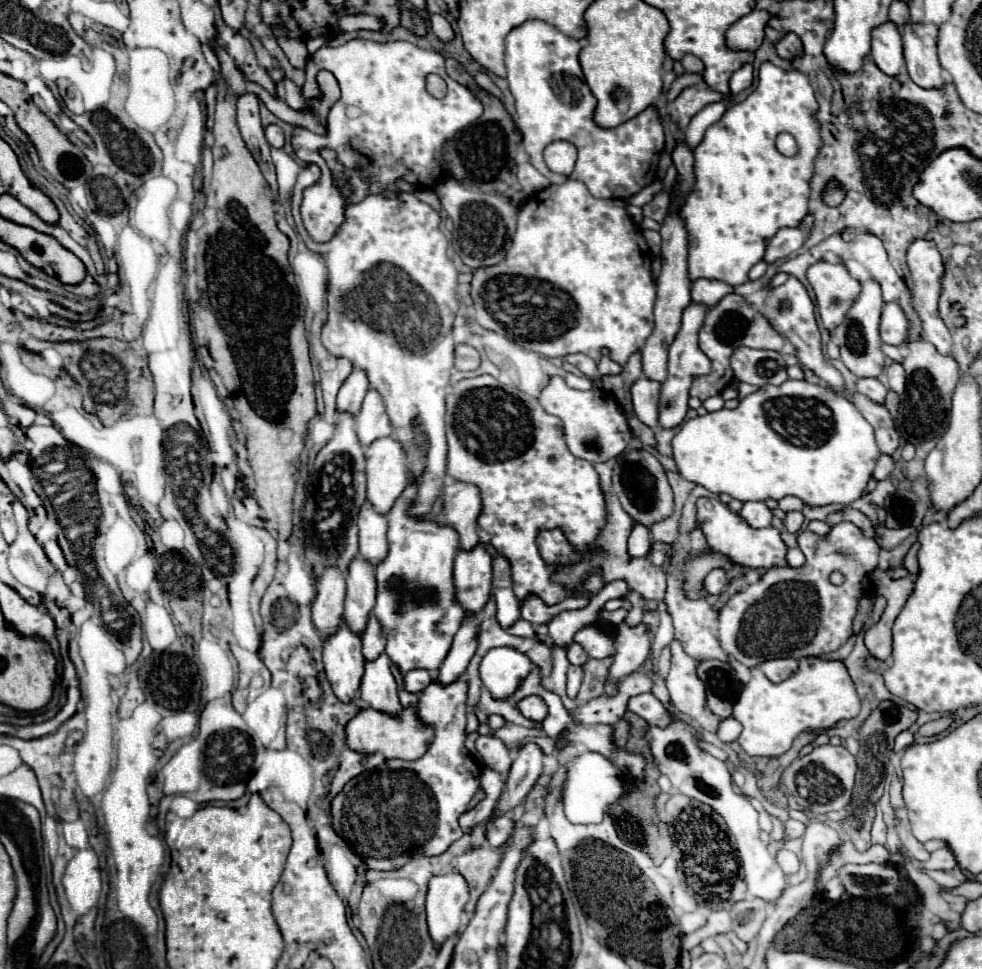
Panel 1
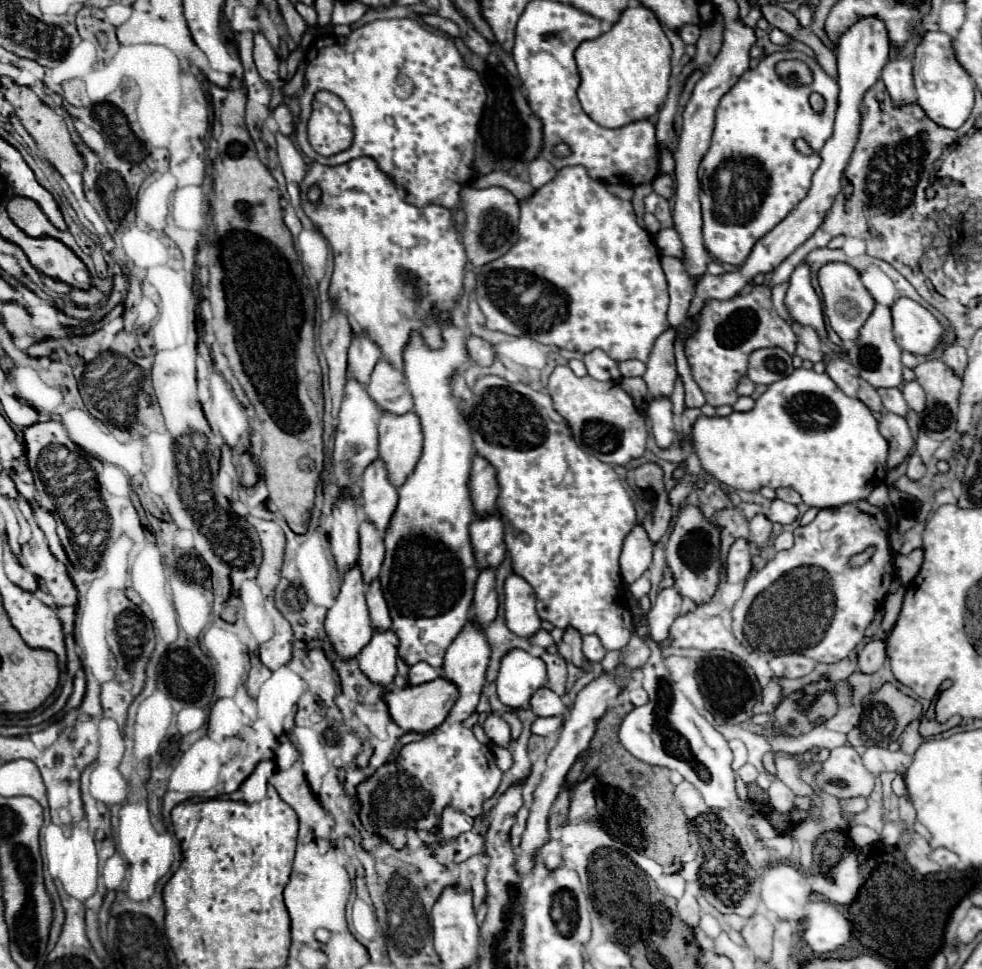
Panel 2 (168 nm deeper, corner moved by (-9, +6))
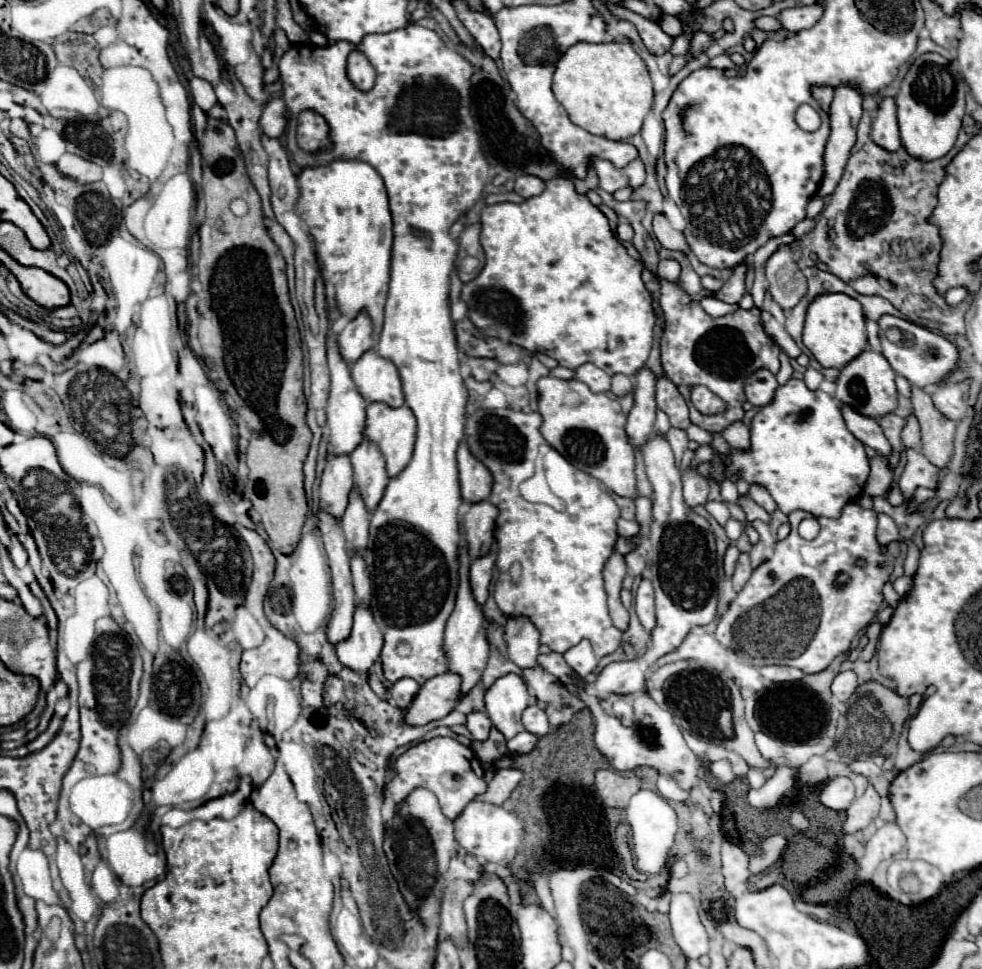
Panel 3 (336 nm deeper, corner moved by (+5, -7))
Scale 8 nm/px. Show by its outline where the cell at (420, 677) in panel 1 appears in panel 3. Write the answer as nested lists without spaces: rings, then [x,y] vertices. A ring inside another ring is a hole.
[[[407,677],[407,679],[399,679],[397,683],[393,683],[393,687],[389,691],[389,697],[393,699],[393,703],[399,709],[405,709],[413,701],[417,691],[419,691],[419,683],[415,679]]]

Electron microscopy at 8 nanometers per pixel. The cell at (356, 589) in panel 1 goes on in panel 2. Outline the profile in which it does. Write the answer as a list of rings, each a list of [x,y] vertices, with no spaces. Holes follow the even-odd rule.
[[[369,520],[361,522],[359,546],[361,546],[359,566],[361,566],[361,572],[363,572],[363,580],[371,582],[371,580],[375,580],[379,576],[385,546],[383,546],[383,532],[379,532],[375,528],[375,524],[371,524]]]

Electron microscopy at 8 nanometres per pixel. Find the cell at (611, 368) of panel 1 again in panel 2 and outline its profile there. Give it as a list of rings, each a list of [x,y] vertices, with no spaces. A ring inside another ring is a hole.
[[[625,360],[625,362],[619,362],[619,370],[623,376],[643,376],[645,364],[639,360]]]

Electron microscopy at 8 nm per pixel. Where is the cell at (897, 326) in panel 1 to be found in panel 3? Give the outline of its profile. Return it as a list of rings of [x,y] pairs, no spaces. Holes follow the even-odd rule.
[[[883,315],[879,319],[879,327],[881,327],[879,339],[881,339],[883,355],[887,357],[887,361],[891,363],[891,367],[899,375],[909,379],[917,387],[937,385],[955,367],[955,363],[959,359],[957,347],[949,339],[945,339],[943,335],[937,335],[937,333],[933,333],[921,325],[915,325],[907,319]]]

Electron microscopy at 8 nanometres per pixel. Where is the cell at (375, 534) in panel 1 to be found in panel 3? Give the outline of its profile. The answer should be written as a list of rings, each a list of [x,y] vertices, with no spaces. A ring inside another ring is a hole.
[[[363,441],[351,453],[351,465],[353,465],[353,483],[359,489],[365,507],[369,511],[377,509],[385,493],[385,485],[389,483],[381,451],[373,443]]]

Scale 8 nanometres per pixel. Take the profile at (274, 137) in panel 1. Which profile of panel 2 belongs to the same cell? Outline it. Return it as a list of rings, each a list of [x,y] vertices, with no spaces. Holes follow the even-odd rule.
[[[279,104],[279,106],[273,110],[273,118],[275,118],[281,134],[287,134],[287,136],[289,136],[289,134],[293,132],[293,114],[291,114],[289,106]]]

